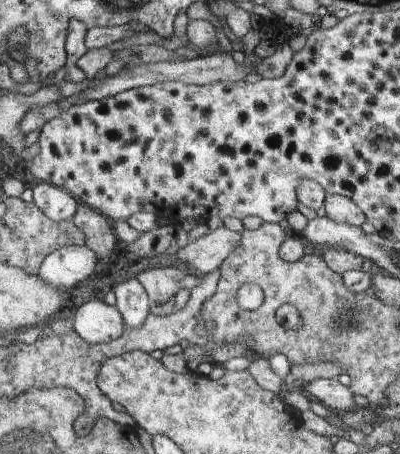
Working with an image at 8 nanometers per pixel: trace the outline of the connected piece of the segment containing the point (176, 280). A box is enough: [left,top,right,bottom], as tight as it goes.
[138,267,202,304]

